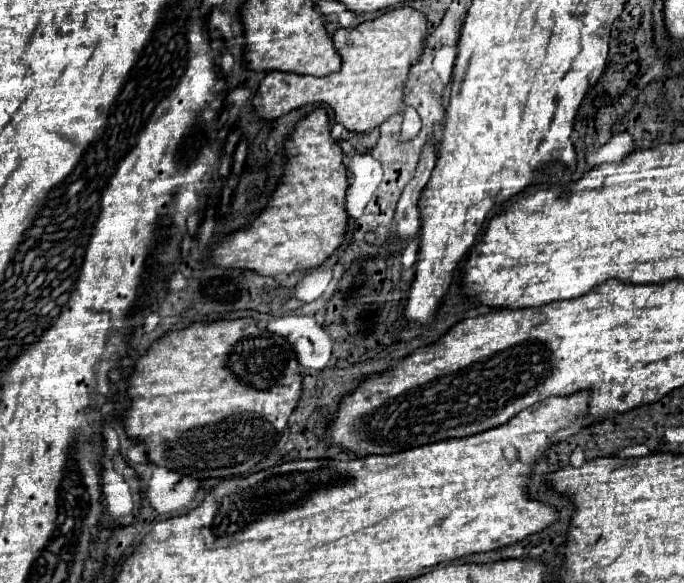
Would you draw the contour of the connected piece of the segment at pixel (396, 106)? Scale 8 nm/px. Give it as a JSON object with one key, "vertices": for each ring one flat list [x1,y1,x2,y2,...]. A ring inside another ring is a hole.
{"vertices":[[412,6,388,10,372,20,358,24,356,28,340,28,332,36,334,46,342,56,340,72,314,78,272,70,266,74,266,78,260,82,258,92,254,94,254,108,260,118,272,120,312,102,330,104,336,112,336,122,354,132,370,132,386,118,400,112,404,118,400,142,410,142,420,132,420,116,412,106,404,102,404,84,408,80,410,68,424,52,426,30,426,16]]}

